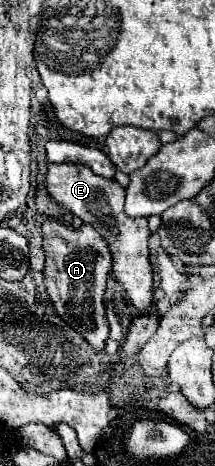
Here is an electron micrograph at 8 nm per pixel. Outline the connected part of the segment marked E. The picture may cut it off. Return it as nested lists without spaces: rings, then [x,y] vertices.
[[[48,164],[46,172],[46,190],[48,196],[66,206],[74,216],[82,218],[86,224],[94,226],[100,236],[110,244],[112,252],[112,270],[110,276],[126,290],[132,306],[146,314],[154,306],[154,272],[150,264],[148,240],[152,236],[146,218],[130,218],[124,212],[124,188],[118,182],[104,180],[94,174],[84,164]]]

